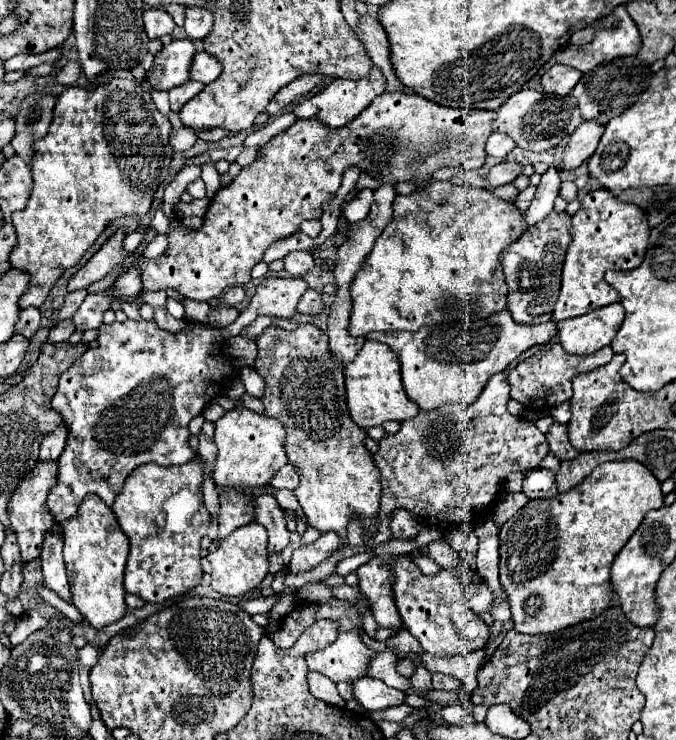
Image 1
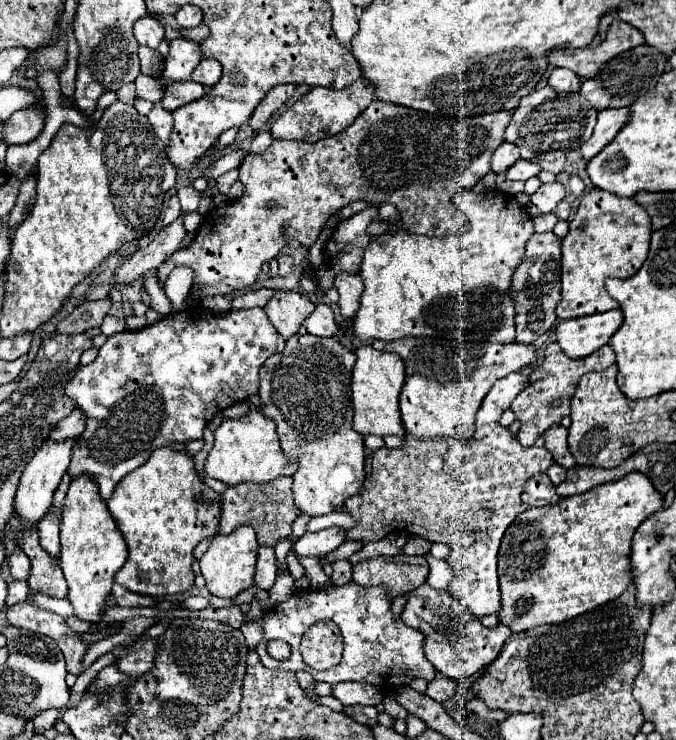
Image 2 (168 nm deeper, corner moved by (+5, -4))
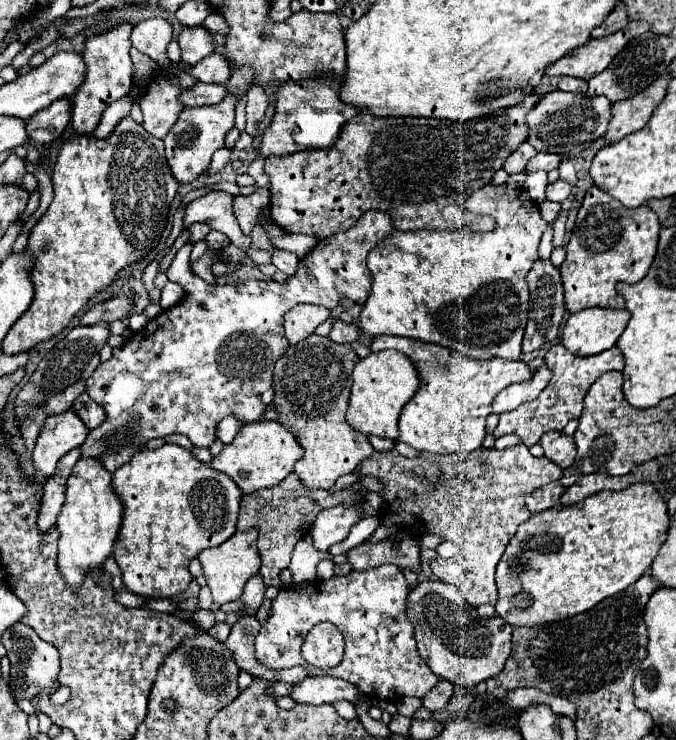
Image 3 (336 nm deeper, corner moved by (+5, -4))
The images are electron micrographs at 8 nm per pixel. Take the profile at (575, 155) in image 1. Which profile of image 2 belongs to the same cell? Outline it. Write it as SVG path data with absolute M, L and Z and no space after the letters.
M628 108L600 110L592 136L584 144L580 144L582 160L588 162L590 158L594 158L616 136L616 130L620 130L626 124L626 120L628 120Z

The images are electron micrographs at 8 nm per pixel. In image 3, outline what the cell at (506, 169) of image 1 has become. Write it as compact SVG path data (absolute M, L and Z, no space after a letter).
M538 152L530 162L528 162L528 168L526 172L534 172L534 170L554 170L560 166L564 158L560 154L550 154L550 152Z

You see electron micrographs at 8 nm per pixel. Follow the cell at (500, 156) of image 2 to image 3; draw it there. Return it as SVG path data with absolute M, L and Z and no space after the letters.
M526 142L526 144L522 144L516 152L512 152L512 154L508 156L508 160L504 162L504 170L506 170L506 172L524 172L524 170L526 170L526 164L528 164L528 160L530 160L532 156L536 156L536 148L532 148L532 146Z

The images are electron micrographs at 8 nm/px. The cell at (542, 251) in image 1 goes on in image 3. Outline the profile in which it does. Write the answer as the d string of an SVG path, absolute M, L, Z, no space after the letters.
M538 260L538 264L532 266L532 270L528 274L528 286L530 286L530 292L532 292L532 312L530 312L530 320L528 320L528 326L526 326L522 352L538 350L542 344L556 340L558 328L560 328L560 324L564 320L564 312L566 312L560 270L554 268L550 260L548 262Z

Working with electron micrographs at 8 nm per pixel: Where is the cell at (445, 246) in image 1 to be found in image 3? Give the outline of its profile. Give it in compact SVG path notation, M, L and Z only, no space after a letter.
M488 184L474 192L466 206L470 212L494 216L498 222L496 230L472 232L470 238L466 230L392 230L388 238L378 242L374 250L370 250L368 268L372 272L372 292L360 314L360 328L364 334L416 338L422 342L452 348L458 354L476 360L520 358L530 304L526 274L538 258L538 244L548 222L540 216L538 204L534 204L520 188Z

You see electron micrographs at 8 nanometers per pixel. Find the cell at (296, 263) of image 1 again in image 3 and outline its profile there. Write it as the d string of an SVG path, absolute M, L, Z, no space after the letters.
M274 250L272 252L272 264L278 270L282 270L284 274L292 276L296 272L296 266L298 266L298 256L292 252L286 252L286 250Z

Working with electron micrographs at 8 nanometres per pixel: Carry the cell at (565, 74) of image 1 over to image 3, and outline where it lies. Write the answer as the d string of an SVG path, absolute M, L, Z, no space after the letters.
M560 78L558 82L558 90L562 92L580 92L580 94L586 94L588 92L588 82L584 82L582 78Z

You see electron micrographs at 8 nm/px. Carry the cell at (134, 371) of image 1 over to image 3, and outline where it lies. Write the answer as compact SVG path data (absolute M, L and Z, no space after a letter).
M366 212L350 230L320 240L316 248L300 260L296 274L290 276L284 284L274 280L206 284L202 278L190 272L188 264L192 244L184 244L176 252L166 272L168 280L182 286L184 298L176 306L150 320L146 328L138 330L124 348L114 348L112 358L102 362L86 382L86 392L108 412L108 416L102 426L90 430L86 442L82 444L82 456L98 458L104 468L116 472L152 438L162 438L176 432L190 438L194 446L210 448L216 440L216 428L222 418L236 416L242 424L260 422L274 400L274 364L280 356L286 354L290 346L288 338L284 336L284 314L300 302L320 304L328 310L336 308L342 298L364 304L372 290L372 276L366 266L366 254L374 248L376 242L386 238L390 230L392 222L382 212Z

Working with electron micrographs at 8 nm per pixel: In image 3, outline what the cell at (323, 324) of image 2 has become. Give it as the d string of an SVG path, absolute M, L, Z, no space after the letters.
M340 320L334 322L334 328L330 332L330 340L334 340L336 344L352 344L358 340L358 326L356 324L344 324Z

